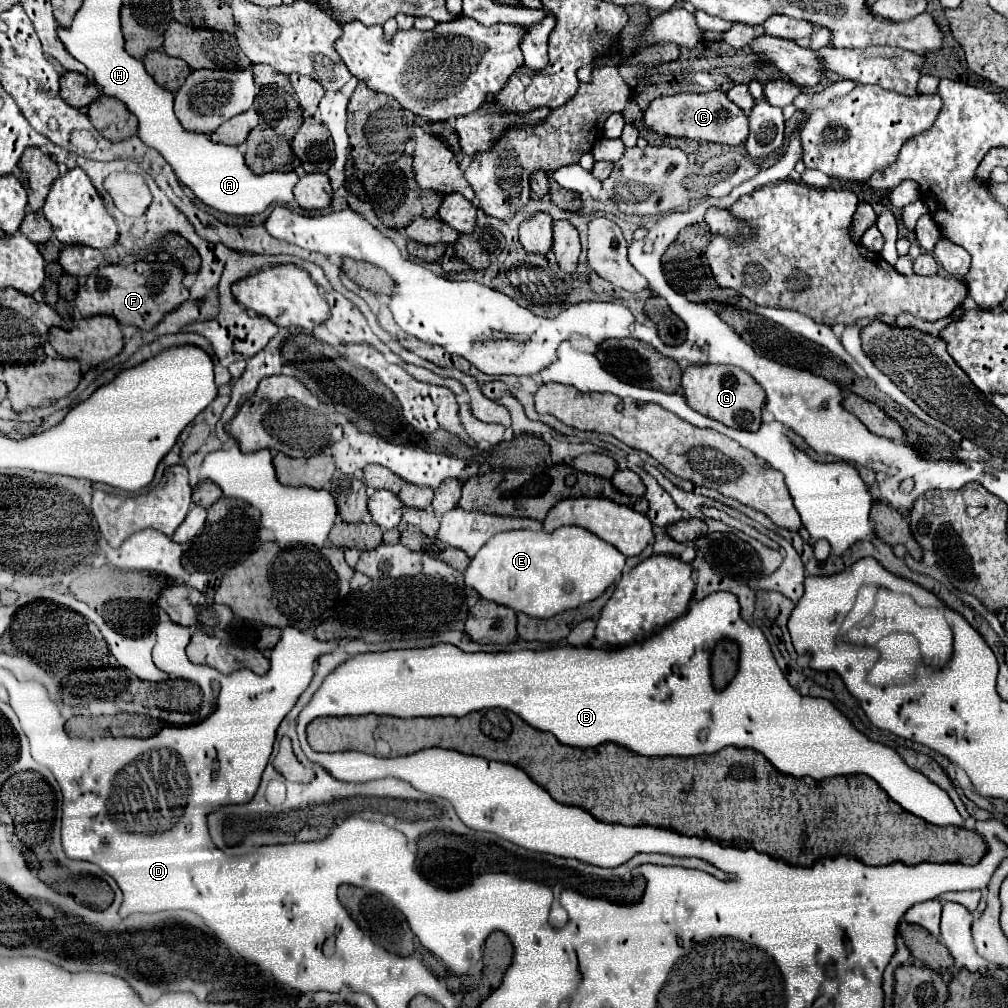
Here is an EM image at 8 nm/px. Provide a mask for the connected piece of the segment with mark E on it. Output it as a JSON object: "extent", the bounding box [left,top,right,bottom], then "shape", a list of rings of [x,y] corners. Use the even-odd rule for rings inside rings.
{"extent":[465,525,623,619],"shape":[[[575,525],[551,533],[517,529],[497,533],[481,547],[465,571],[465,583],[477,589],[483,599],[547,619],[599,597],[621,575],[623,567],[623,553],[587,529]]]}

